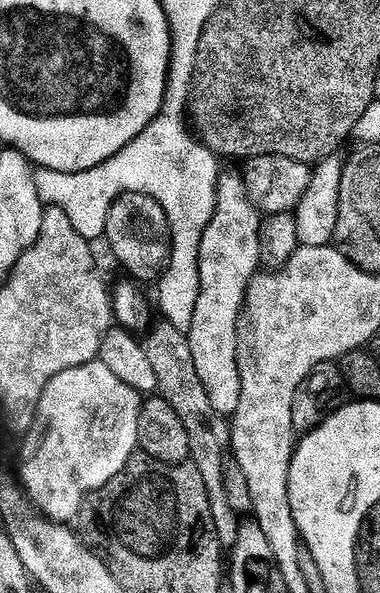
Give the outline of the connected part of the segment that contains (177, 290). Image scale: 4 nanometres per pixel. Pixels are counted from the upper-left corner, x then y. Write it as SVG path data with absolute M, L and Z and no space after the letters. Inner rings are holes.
M163 73L157 106L162 110L164 126L159 123L148 126L130 145L120 150L114 157L108 158L102 165L95 166L94 169L79 171L76 174L64 174L64 179L70 179L70 185L68 189L64 187L62 201L55 201L52 205L62 209L76 233L91 243L104 237L108 211L122 197L130 193L140 193L161 206L166 213L172 238L168 264L156 283L158 305L164 317L162 319L166 321L171 320L170 317L183 317L183 320L189 321L194 315L199 297L196 268L199 245L220 200L219 158L195 139L185 116L178 113L176 105L170 105L170 99L176 99L172 97L174 91L176 89L181 91L183 84L178 79L170 81L169 73ZM168 157L174 159L174 165L168 165Z

